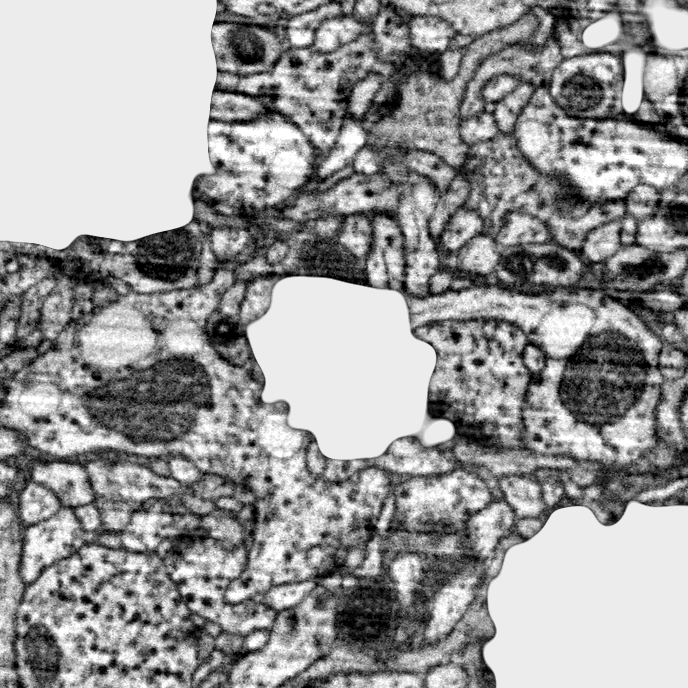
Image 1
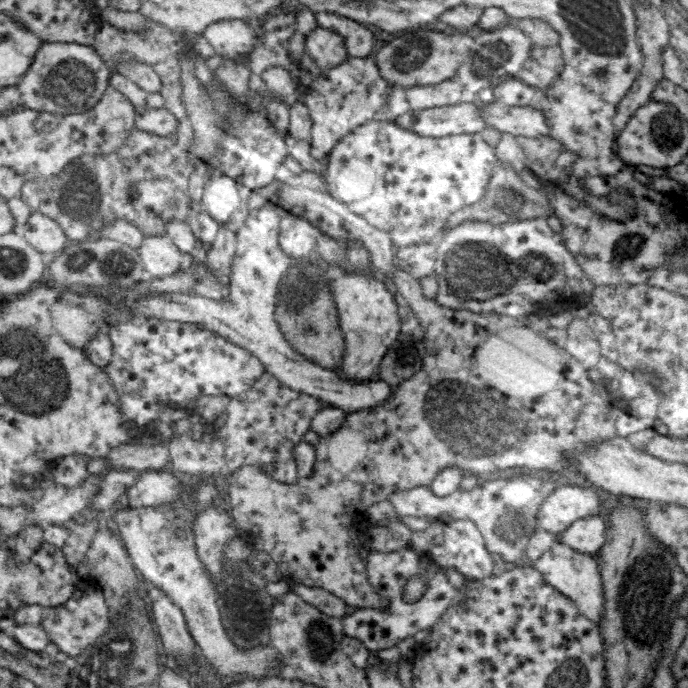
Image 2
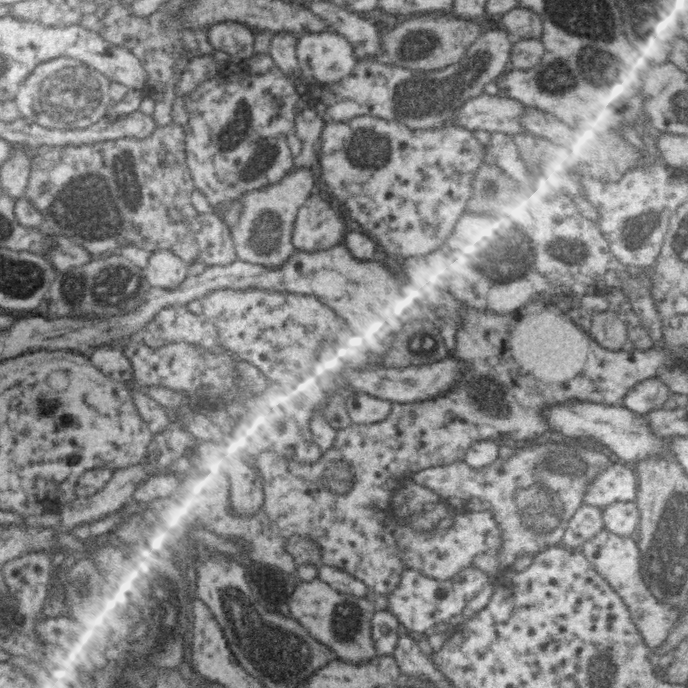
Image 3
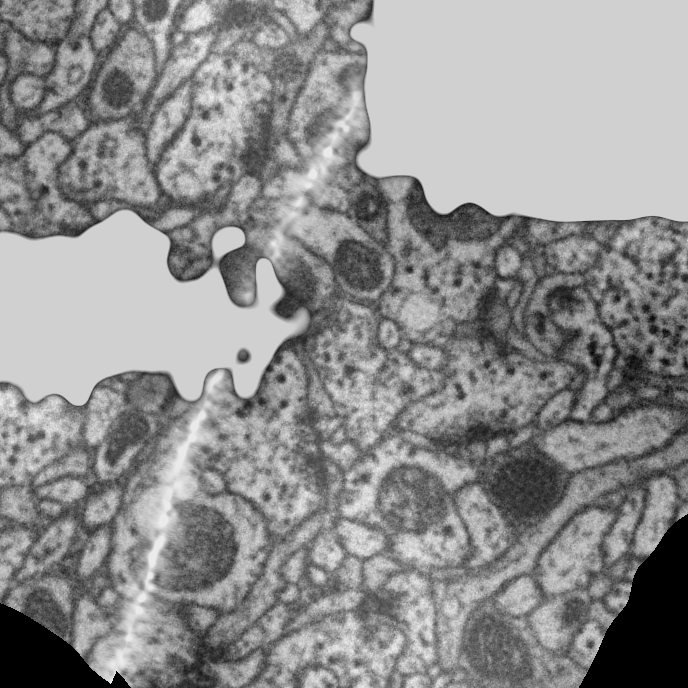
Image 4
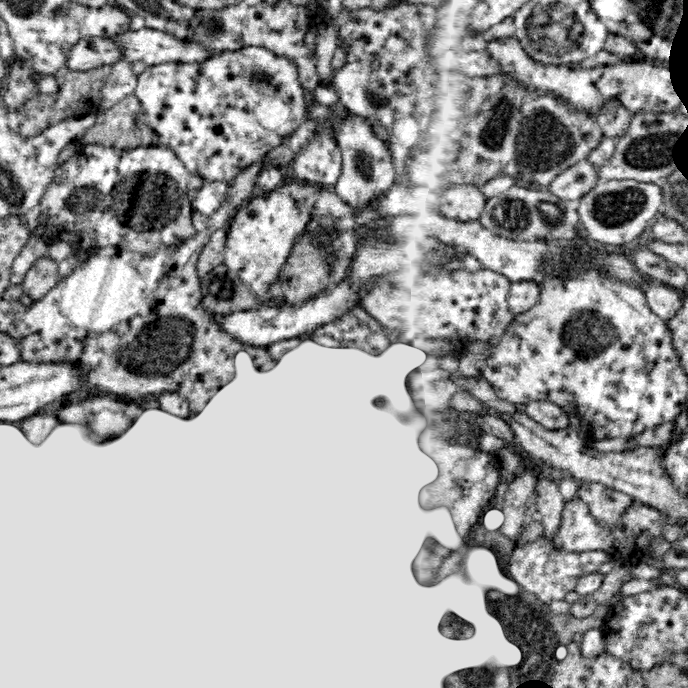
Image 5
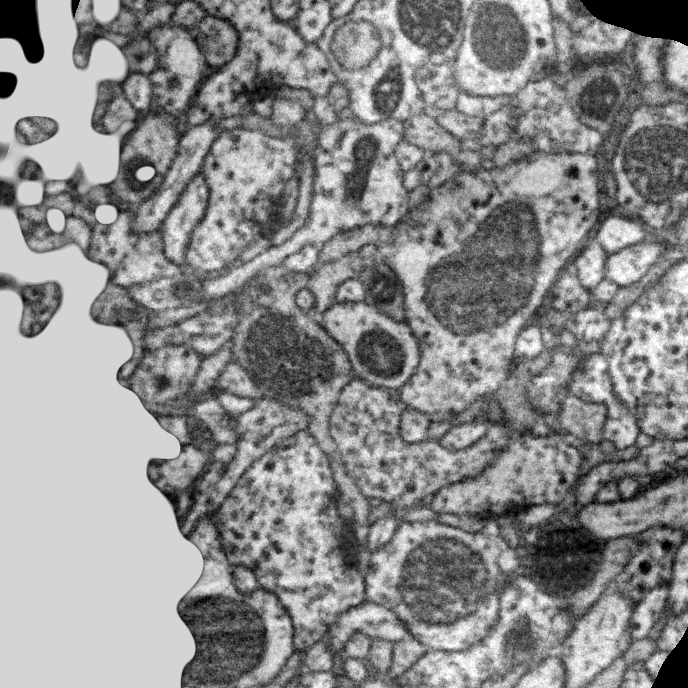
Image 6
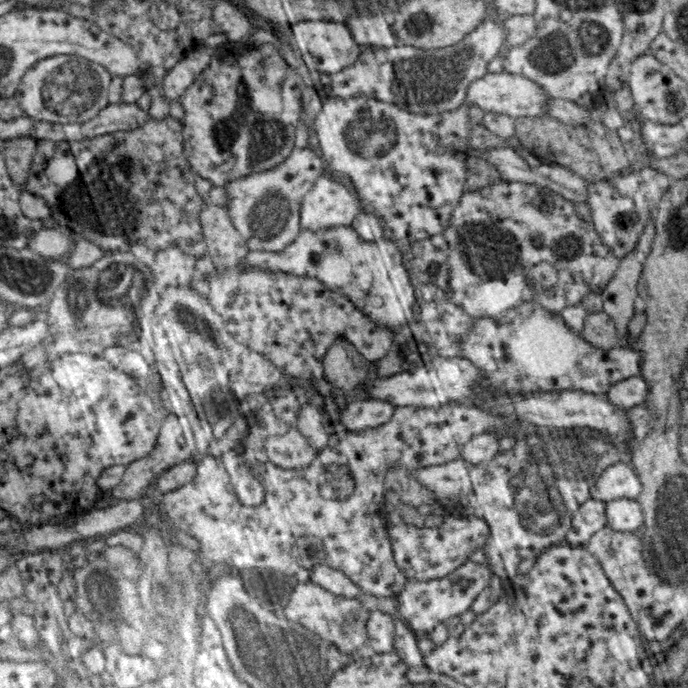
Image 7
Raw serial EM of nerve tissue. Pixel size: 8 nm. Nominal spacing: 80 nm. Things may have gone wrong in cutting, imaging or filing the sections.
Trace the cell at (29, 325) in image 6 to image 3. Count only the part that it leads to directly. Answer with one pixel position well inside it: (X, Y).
(231, 38)

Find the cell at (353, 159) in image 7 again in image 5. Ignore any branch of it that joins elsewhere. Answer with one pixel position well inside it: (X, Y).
(220, 117)

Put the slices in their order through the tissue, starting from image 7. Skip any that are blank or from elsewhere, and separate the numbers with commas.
7, 3, 5, 2, 1, 4, 6

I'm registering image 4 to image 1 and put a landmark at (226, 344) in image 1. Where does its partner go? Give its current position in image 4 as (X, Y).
(378, 220)

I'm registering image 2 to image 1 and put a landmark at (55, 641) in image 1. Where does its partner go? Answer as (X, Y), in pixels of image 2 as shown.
(558, 667)

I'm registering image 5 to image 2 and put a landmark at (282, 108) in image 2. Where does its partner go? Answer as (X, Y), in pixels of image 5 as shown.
(343, 37)

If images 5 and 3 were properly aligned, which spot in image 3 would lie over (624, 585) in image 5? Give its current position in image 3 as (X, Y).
(17, 653)

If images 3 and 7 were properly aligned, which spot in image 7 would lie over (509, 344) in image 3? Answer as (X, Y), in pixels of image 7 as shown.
(503, 341)

